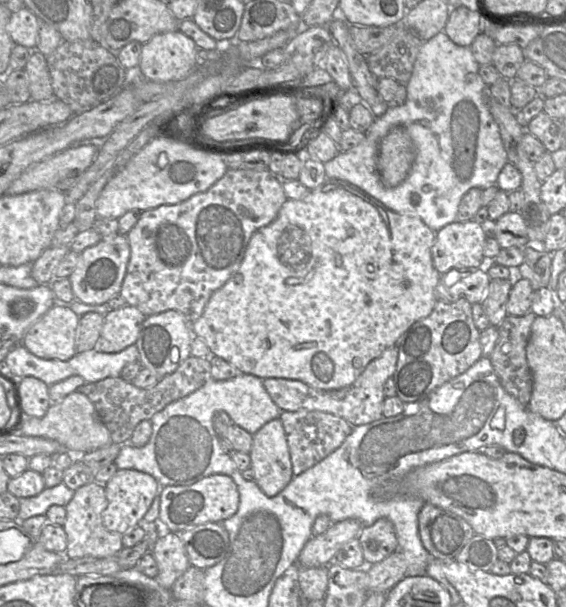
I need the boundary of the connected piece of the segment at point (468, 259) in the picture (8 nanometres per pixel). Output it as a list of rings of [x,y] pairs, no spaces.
[[[453,222],[436,232],[431,254],[435,269],[441,274],[485,268],[485,235],[481,224]]]

